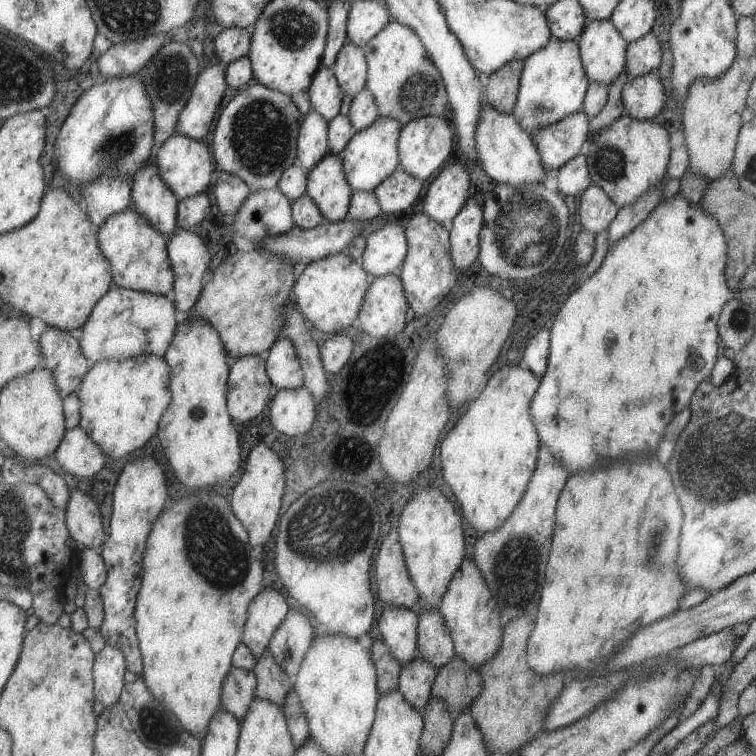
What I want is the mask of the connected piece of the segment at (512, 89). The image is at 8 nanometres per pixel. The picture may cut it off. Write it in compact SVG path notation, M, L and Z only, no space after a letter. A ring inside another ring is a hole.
M511 60L489 74L488 86L484 88L484 98L491 107L511 114L517 101L523 68L523 60Z

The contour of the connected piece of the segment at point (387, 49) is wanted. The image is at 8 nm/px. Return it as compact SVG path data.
M390 21L364 46L367 60L367 89L374 95L379 114L396 119L403 127L412 119L443 117L449 98L442 75L421 38L409 26Z

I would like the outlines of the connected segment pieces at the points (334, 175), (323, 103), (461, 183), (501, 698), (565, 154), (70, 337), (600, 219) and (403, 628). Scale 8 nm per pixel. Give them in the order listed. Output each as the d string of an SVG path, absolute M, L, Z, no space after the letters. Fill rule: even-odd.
M329 152L308 171L307 179L306 194L314 200L325 220L346 219L354 189L346 180L341 157Z
M320 65L308 89L312 108L330 122L341 109L345 95L331 67Z
M460 162L444 165L426 190L423 212L436 222L448 225L470 196L470 174Z
M518 616L518 620L509 620L504 624L504 636L497 653L477 668L483 678L483 687L471 704L471 713L483 732L490 754L510 754L544 731L546 709L567 681L564 671L541 675L531 670L527 661L527 644L532 628L534 620L530 616Z
M582 110L529 134L546 172L554 174L579 154L582 144L589 139L589 121L590 118Z
M48 327L49 329L46 332L37 336L43 354L44 362L42 365L48 367L53 372L59 391L66 396L71 392L79 390L82 377L94 366L94 363L82 354L78 334L71 331L63 331L59 328Z
M590 185L581 196L580 220L595 236L616 218L619 206L598 185Z
M384 604L380 614L379 631L392 655L402 666L420 656L418 650L418 615L417 611L406 607Z

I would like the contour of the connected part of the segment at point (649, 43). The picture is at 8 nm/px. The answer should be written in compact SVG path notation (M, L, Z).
M652 31L634 42L627 43L627 63L625 68L627 78L632 80L649 72L656 72L660 62L662 62L661 58L662 48L660 48L660 42L652 34Z

